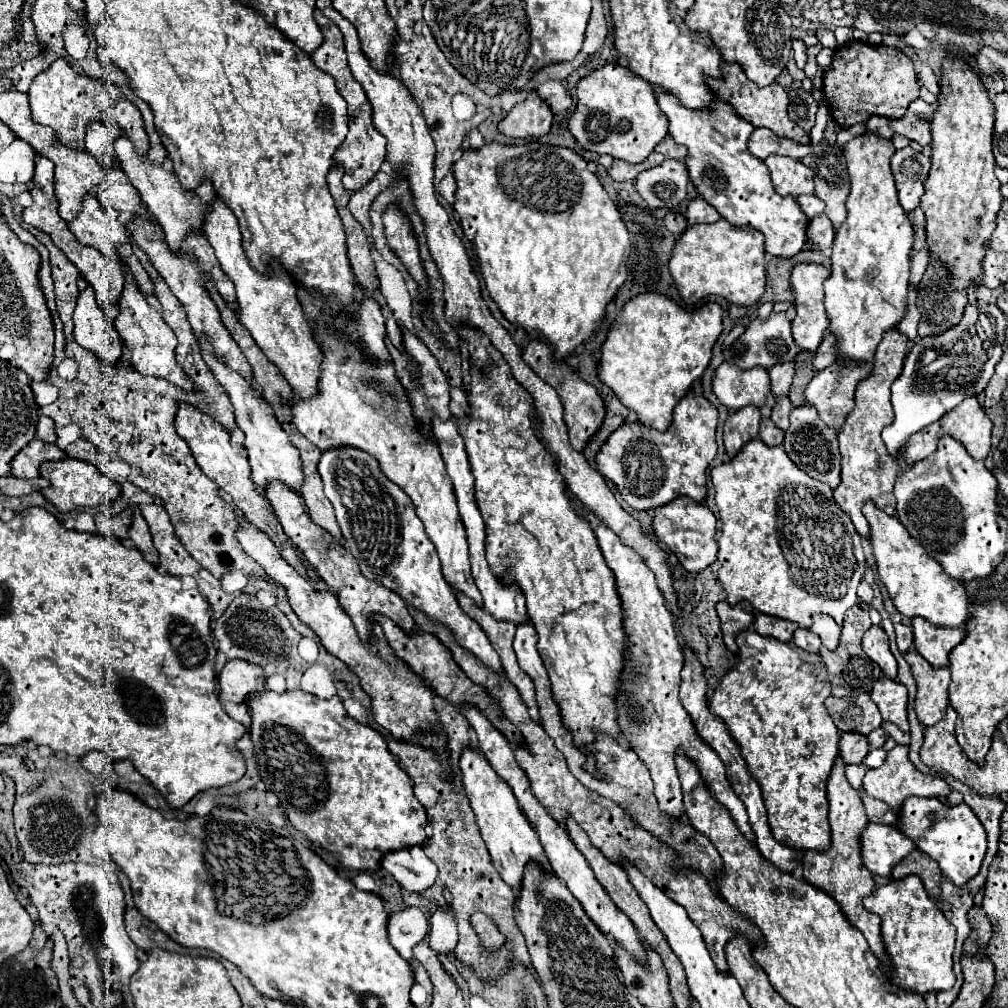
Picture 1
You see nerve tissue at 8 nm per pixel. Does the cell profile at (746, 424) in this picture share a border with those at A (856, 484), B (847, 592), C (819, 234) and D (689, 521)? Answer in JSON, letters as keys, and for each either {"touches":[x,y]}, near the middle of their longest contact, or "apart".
{"A":"apart","B":{"touches":[744,446]},"C":"apart","D":"apart"}

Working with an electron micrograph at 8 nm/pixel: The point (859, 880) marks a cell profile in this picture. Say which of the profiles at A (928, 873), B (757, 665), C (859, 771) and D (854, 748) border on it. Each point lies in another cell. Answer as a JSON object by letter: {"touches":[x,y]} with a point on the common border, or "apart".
{"A":"apart","B":{"touches":[827,813]},"C":{"touches":[848,780]},"D":{"touches":[843,760]}}

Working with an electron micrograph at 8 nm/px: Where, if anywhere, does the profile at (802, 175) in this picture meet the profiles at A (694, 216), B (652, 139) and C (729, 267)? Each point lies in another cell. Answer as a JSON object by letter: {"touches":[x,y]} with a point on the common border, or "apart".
{"A":"apart","B":"apart","C":"apart"}

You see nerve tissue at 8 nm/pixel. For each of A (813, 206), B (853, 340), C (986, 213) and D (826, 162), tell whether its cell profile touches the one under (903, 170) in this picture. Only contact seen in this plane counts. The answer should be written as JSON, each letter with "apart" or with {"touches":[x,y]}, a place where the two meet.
{"A":"apart","B":{"touches":[895,183]},"C":{"touches":[924,182]},"D":"apart"}

